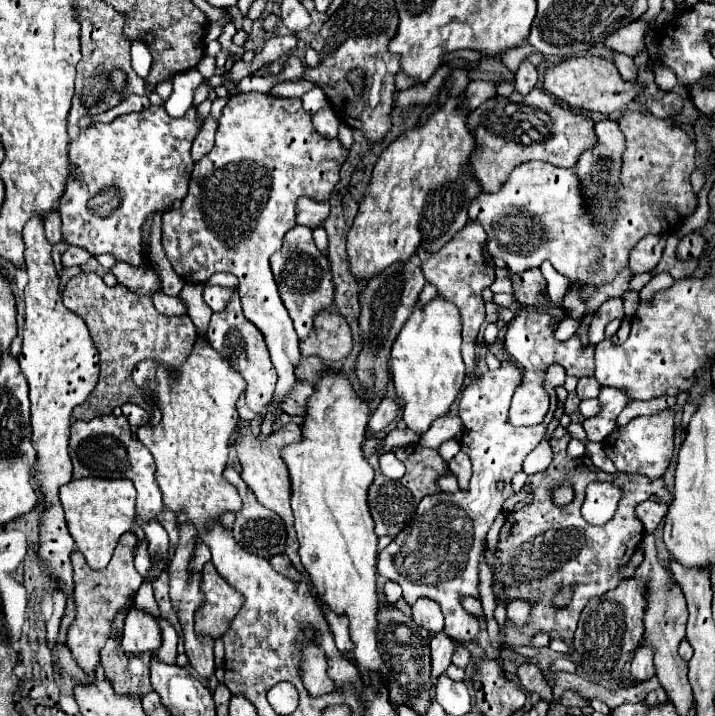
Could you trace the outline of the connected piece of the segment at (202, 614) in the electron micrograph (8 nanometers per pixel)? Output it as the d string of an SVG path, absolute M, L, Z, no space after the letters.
M207 563L201 571L203 605L195 615L195 633L199 637L219 639L227 633L235 613L243 605L243 597L217 573L213 563Z

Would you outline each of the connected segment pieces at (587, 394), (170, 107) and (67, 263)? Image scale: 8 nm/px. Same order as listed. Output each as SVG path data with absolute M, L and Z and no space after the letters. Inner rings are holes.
M583 377L583 379L579 379L575 391L577 391L579 399L593 399L599 395L599 389L601 389L601 385L595 381L595 377Z
M197 69L183 71L173 77L173 93L165 103L165 109L171 117L183 117L193 107L193 95L201 81L203 77Z
M69 247L69 249L63 253L61 263L63 263L63 267L73 267L73 265L83 265L83 263L87 263L89 259L91 259L91 255L89 255L87 251L83 251L83 249L79 249L79 247Z

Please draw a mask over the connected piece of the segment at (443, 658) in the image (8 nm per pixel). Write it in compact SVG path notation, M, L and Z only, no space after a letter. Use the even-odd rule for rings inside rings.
M439 631L431 637L429 645L431 645L431 679L433 679L433 691L435 691L435 679L451 665L451 655L457 643L445 631Z

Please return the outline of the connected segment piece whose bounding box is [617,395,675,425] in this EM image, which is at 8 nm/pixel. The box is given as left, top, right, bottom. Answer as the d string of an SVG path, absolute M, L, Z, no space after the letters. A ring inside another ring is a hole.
M661 395L661 397L655 397L655 399L649 399L649 401L631 401L617 417L617 425L627 425L631 419L639 417L639 415L653 415L657 411L663 411L663 409L671 409L675 405L675 397L669 397L669 395Z

